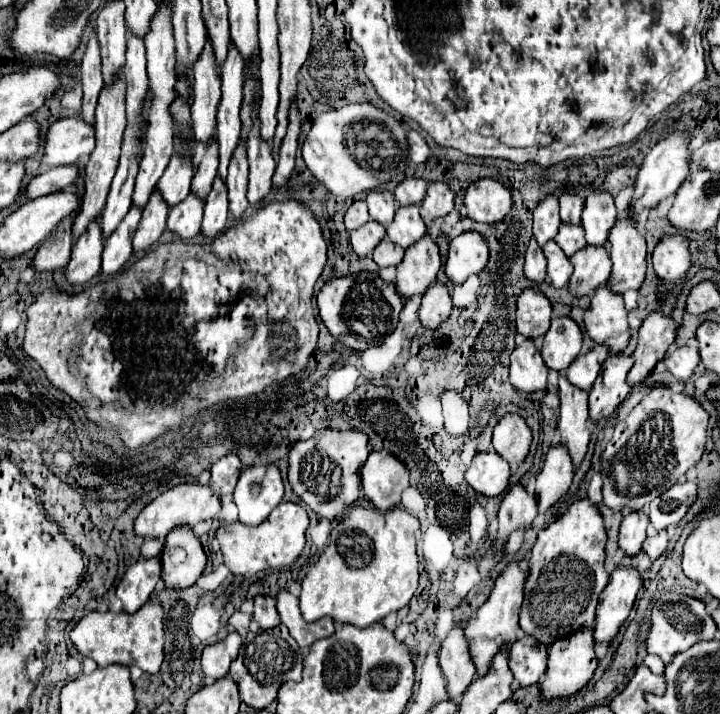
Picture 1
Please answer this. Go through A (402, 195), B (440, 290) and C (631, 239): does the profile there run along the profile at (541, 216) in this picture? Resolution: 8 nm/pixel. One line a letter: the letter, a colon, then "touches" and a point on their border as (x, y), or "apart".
A: apart
B: apart
C: apart

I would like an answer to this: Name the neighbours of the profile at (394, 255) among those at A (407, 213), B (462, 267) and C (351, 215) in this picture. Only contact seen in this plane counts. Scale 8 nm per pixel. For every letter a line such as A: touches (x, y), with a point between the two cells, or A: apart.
A: touches (395, 242)
B: apart
C: apart

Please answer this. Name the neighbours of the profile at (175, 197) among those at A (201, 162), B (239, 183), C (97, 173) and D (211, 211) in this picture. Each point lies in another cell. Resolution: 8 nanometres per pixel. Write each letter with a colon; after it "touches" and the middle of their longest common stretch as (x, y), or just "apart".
A: touches (193, 169)
B: apart
C: apart
D: apart

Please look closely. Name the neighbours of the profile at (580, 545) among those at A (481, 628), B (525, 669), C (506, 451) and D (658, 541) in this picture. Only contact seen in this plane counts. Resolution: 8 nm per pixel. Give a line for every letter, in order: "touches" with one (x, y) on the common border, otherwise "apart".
A: touches (523, 593)
B: touches (537, 640)
C: apart
D: apart

